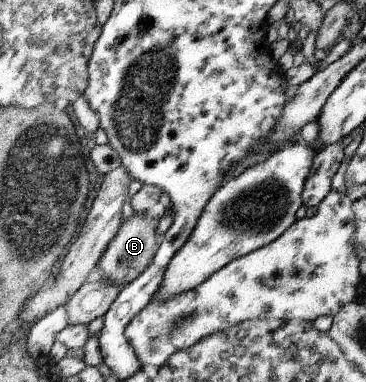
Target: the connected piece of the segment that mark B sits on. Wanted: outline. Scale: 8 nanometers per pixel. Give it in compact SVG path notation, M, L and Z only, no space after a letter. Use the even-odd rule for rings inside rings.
M134 212L132 217L122 221L116 235L110 240L106 249L101 253L98 267L102 271L102 279L125 288L131 281L140 277L154 261L159 250L161 238L156 232L158 221L146 212Z

